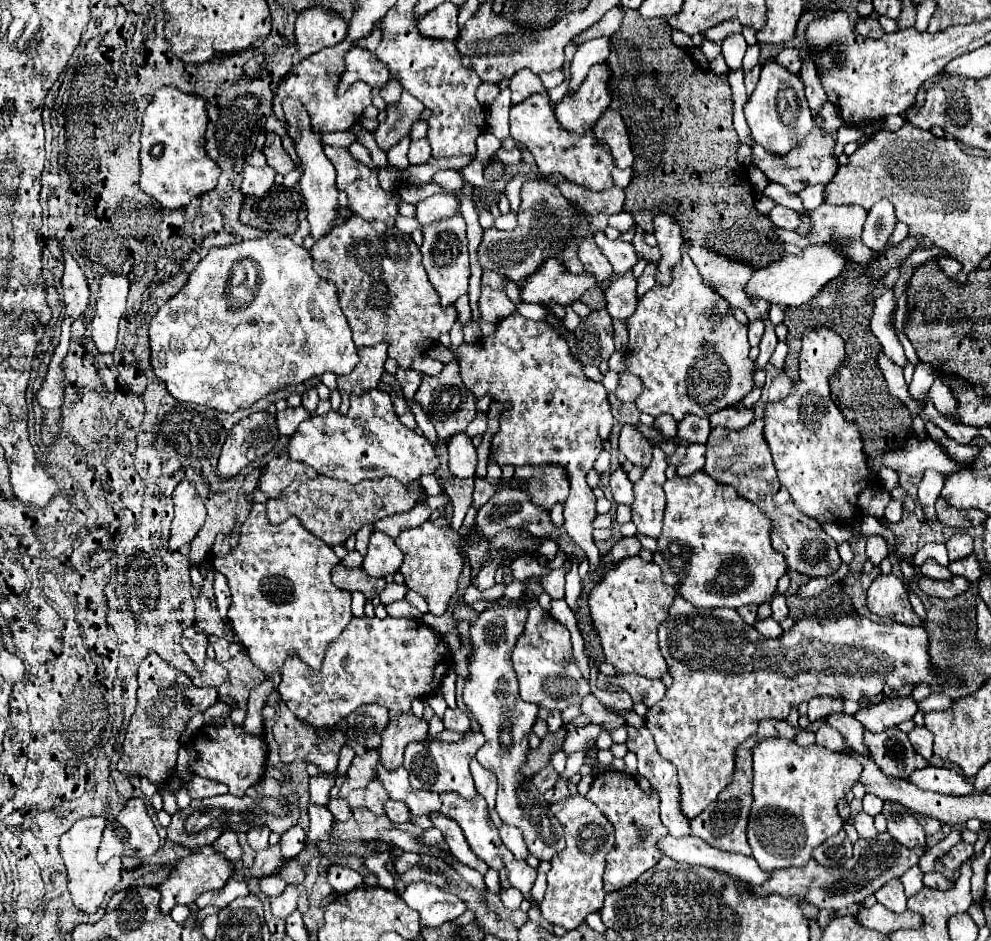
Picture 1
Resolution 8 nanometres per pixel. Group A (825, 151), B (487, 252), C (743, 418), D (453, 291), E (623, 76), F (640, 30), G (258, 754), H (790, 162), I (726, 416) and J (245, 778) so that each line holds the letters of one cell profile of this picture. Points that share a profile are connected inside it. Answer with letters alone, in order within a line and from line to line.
A H
B
C I
D
E F
G J

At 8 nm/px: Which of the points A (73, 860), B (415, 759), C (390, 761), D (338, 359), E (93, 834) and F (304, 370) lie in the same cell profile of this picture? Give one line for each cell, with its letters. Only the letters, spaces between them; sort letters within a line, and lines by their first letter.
A E
B
C
D F

